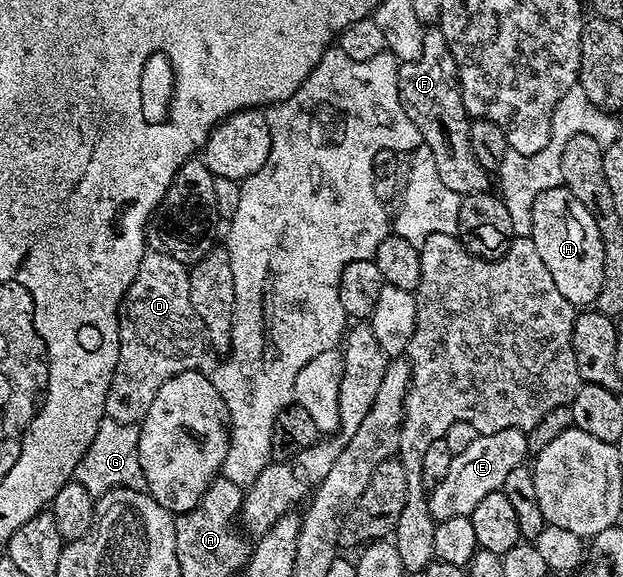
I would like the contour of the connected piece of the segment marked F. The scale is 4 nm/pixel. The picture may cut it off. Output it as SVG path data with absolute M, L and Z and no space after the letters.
M438 26L425 27L422 54L400 64L398 94L402 110L406 110L406 118L410 118L414 126L418 126L422 143L434 154L438 177L442 178L443 185L461 198L475 192L489 191L490 173L476 161L470 150L470 117L462 102L458 70L446 46L446 38Z

